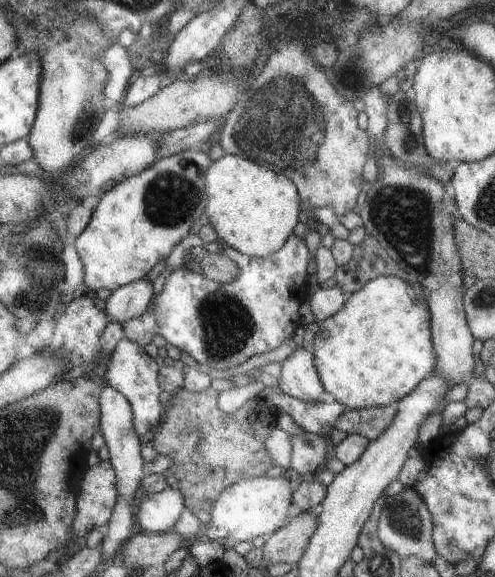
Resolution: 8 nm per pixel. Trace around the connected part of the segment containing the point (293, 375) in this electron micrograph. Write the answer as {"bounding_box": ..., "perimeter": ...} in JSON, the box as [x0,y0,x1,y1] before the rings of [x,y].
{"bounding_box":[280,345,325,403],"perimeter":[[[316,345],[298,347],[298,350],[284,361],[284,373],[280,389],[307,403],[322,403],[325,387],[319,369],[314,361]]]}

